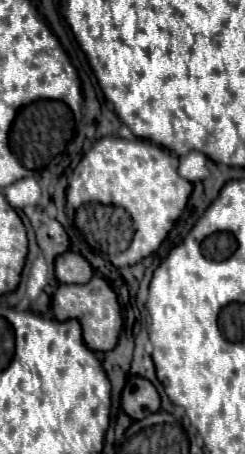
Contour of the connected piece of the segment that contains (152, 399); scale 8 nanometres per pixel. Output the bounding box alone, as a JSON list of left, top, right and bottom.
[121,377,159,421]

